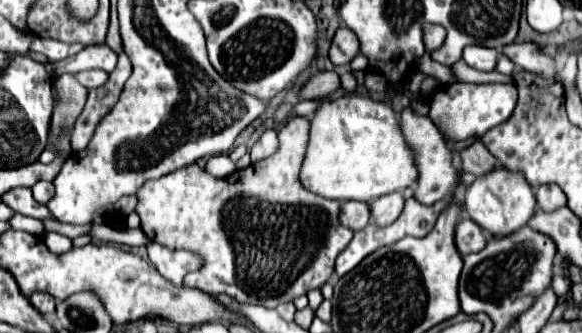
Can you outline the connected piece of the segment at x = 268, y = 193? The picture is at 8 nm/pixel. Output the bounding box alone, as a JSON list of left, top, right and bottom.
[135,117,353,309]

